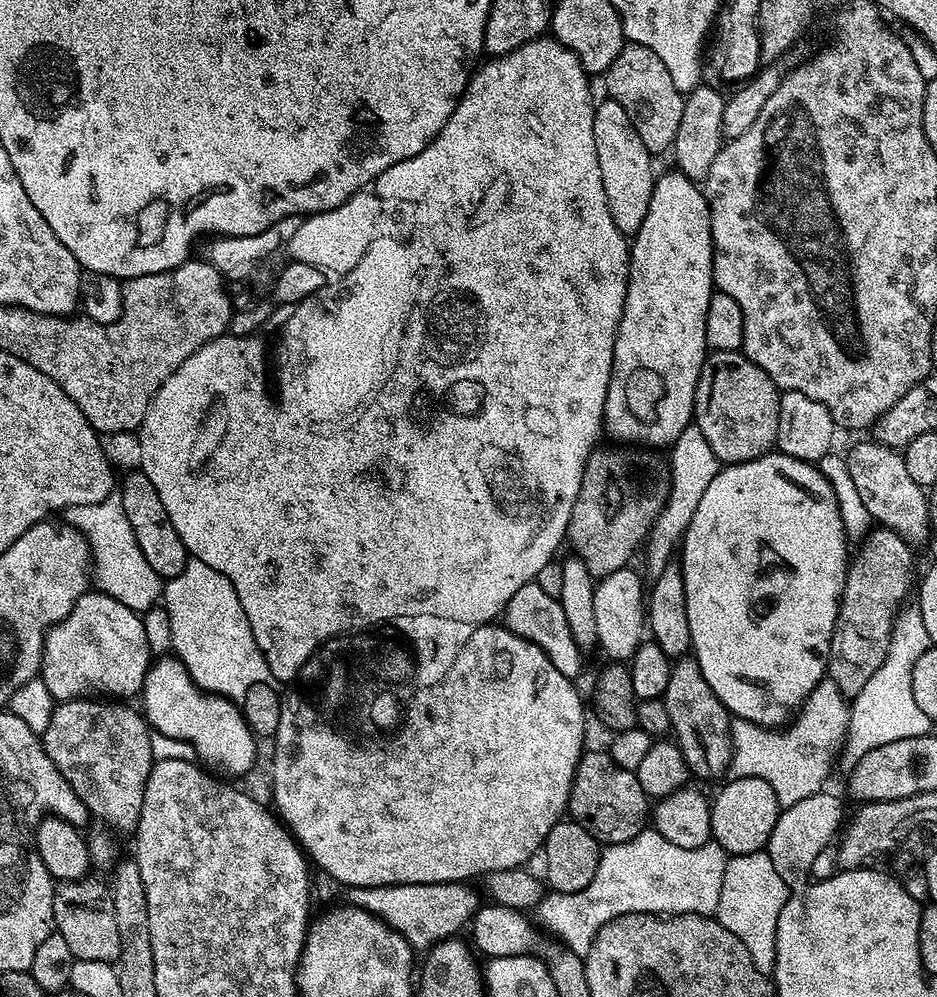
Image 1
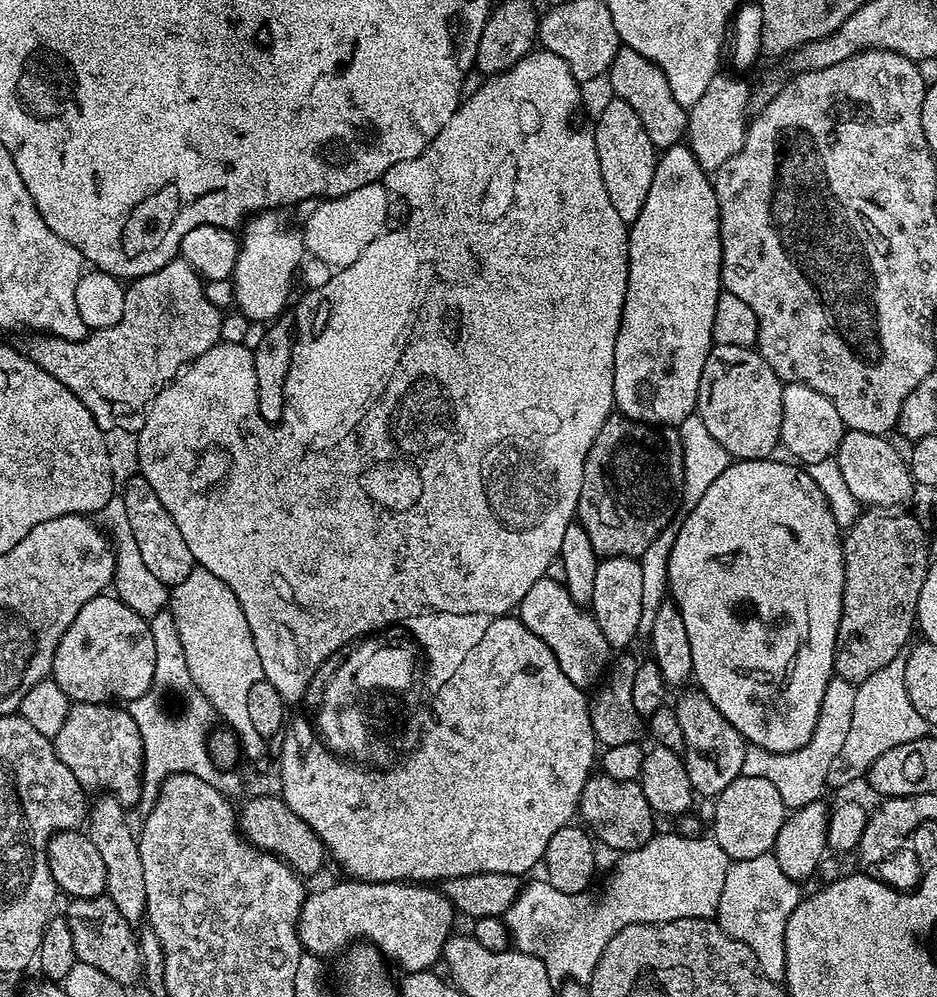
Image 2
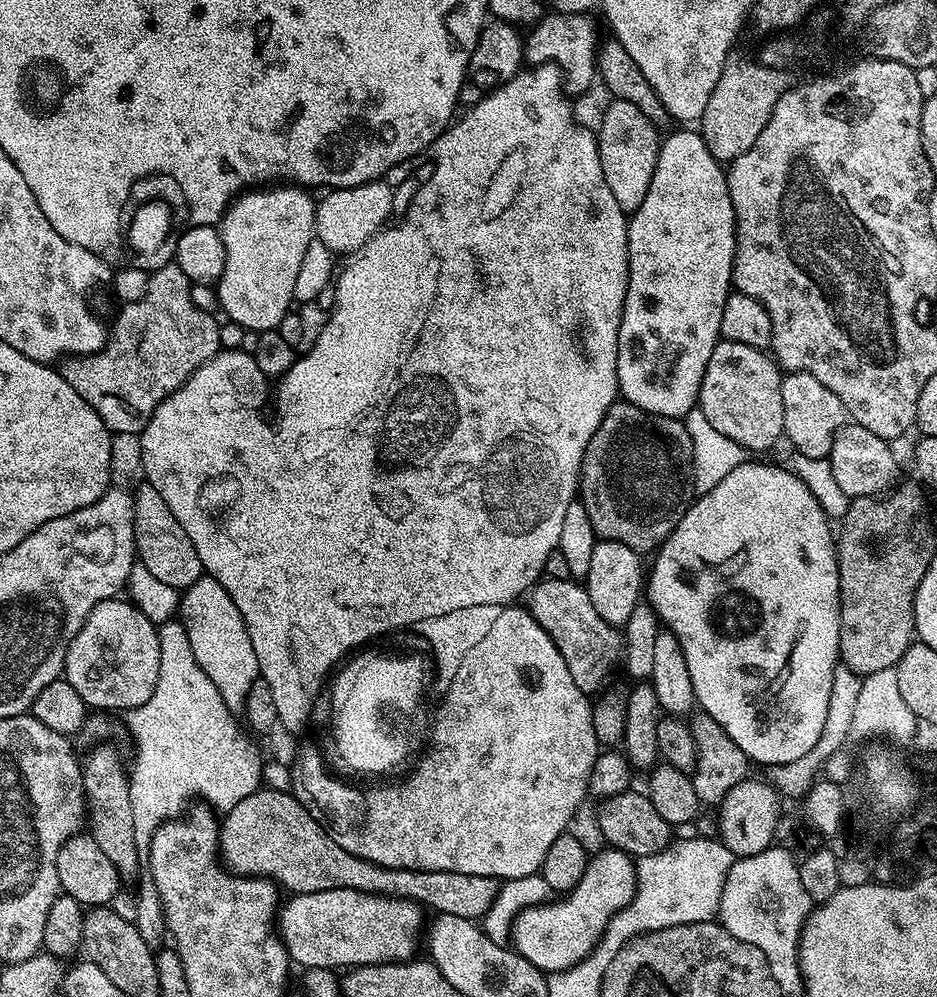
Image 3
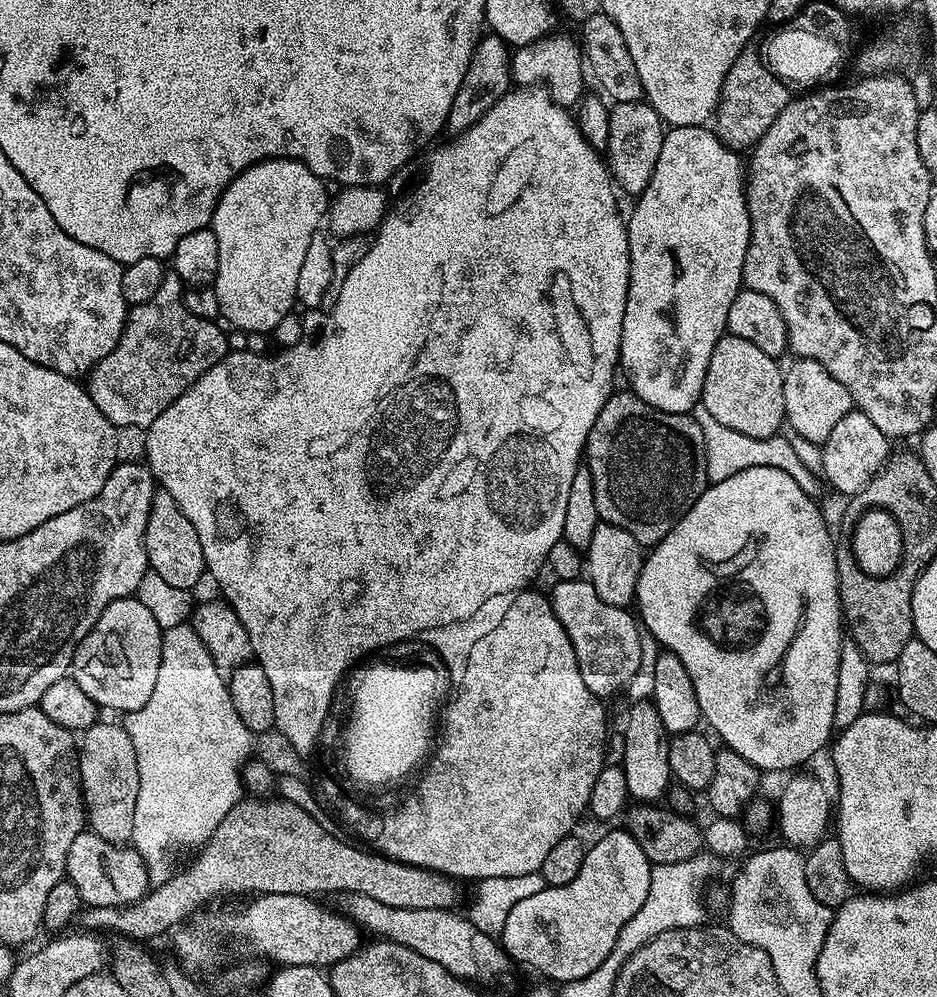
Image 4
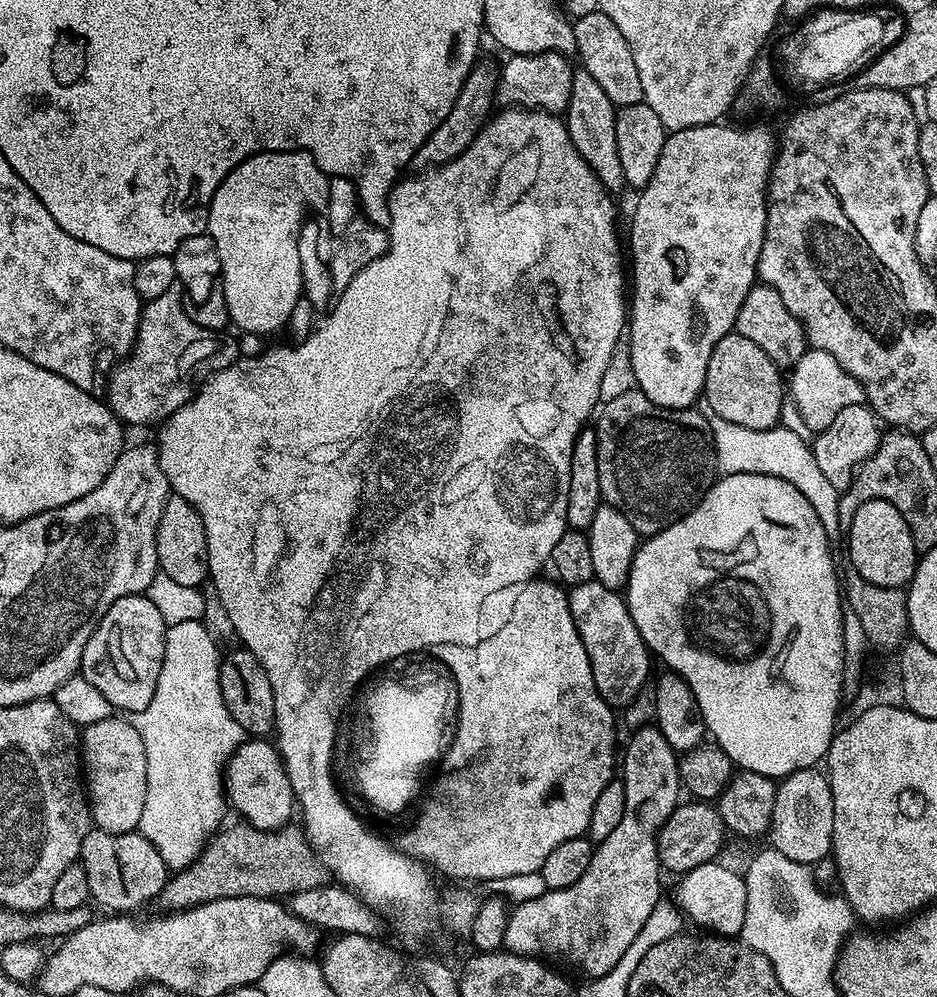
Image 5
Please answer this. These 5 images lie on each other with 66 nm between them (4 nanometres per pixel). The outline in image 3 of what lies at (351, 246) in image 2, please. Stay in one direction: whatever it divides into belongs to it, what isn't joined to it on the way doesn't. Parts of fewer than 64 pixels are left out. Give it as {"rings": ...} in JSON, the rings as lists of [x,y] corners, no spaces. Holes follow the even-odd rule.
{"rings":[[[383,179],[372,180],[362,186],[327,191],[326,196],[317,201],[315,237],[334,254],[355,253],[363,249],[387,225],[394,206],[394,194],[393,185]]]}

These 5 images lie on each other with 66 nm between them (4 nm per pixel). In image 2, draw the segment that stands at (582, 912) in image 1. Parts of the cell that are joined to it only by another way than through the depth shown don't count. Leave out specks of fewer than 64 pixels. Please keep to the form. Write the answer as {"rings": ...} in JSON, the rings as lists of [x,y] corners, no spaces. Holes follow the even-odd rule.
{"rings":[[[675,831],[653,834],[638,850],[630,850],[619,857],[612,881],[604,888],[604,897],[592,905],[587,895],[571,896],[554,890],[547,879],[539,878],[533,884],[525,883],[516,896],[516,901],[504,913],[503,924],[507,928],[511,943],[519,951],[537,956],[548,966],[553,977],[569,981],[591,981],[598,966],[598,958],[606,950],[610,938],[631,924],[665,924],[678,918],[715,917],[718,902],[722,898],[722,886],[726,883],[729,859],[718,842],[704,834],[683,836]]]}

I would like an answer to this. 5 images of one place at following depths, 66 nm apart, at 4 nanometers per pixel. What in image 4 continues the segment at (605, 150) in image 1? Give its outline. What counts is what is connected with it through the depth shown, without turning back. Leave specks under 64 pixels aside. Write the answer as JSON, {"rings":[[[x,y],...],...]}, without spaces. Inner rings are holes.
{"rings":[[[644,100],[634,102],[613,103],[608,109],[609,138],[606,147],[607,171],[611,172],[617,189],[629,192],[632,198],[640,196],[642,190],[650,182],[650,174],[654,174],[654,166],[658,162],[658,154],[662,150],[662,142],[666,125],[652,105]]]}

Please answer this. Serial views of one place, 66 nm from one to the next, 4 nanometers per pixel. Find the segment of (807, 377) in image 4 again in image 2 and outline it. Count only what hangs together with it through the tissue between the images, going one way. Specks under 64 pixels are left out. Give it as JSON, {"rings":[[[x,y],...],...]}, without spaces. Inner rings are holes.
{"rings":[[[784,384],[780,444],[793,456],[793,461],[807,466],[833,459],[845,431],[842,418],[838,418],[838,410],[834,410],[834,402],[830,402],[826,394],[818,394],[818,390],[805,384]]]}

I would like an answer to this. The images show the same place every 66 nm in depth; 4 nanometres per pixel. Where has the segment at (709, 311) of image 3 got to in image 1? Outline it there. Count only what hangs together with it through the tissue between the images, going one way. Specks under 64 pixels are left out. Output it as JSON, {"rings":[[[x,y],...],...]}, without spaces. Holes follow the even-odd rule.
{"rings":[[[679,170],[664,172],[655,177],[650,194],[650,206],[646,209],[646,218],[642,218],[642,226],[631,237],[630,259],[628,261],[628,289],[626,298],[620,310],[620,325],[614,333],[612,341],[612,377],[610,386],[604,393],[604,426],[603,431],[613,436],[613,441],[623,442],[628,446],[647,446],[653,450],[663,449],[672,445],[694,420],[692,407],[696,401],[696,383],[704,365],[704,357],[710,349],[706,342],[706,318],[710,310],[714,281],[712,279],[712,231],[710,230],[710,206],[704,189],[697,181],[689,178],[686,173]]]}

